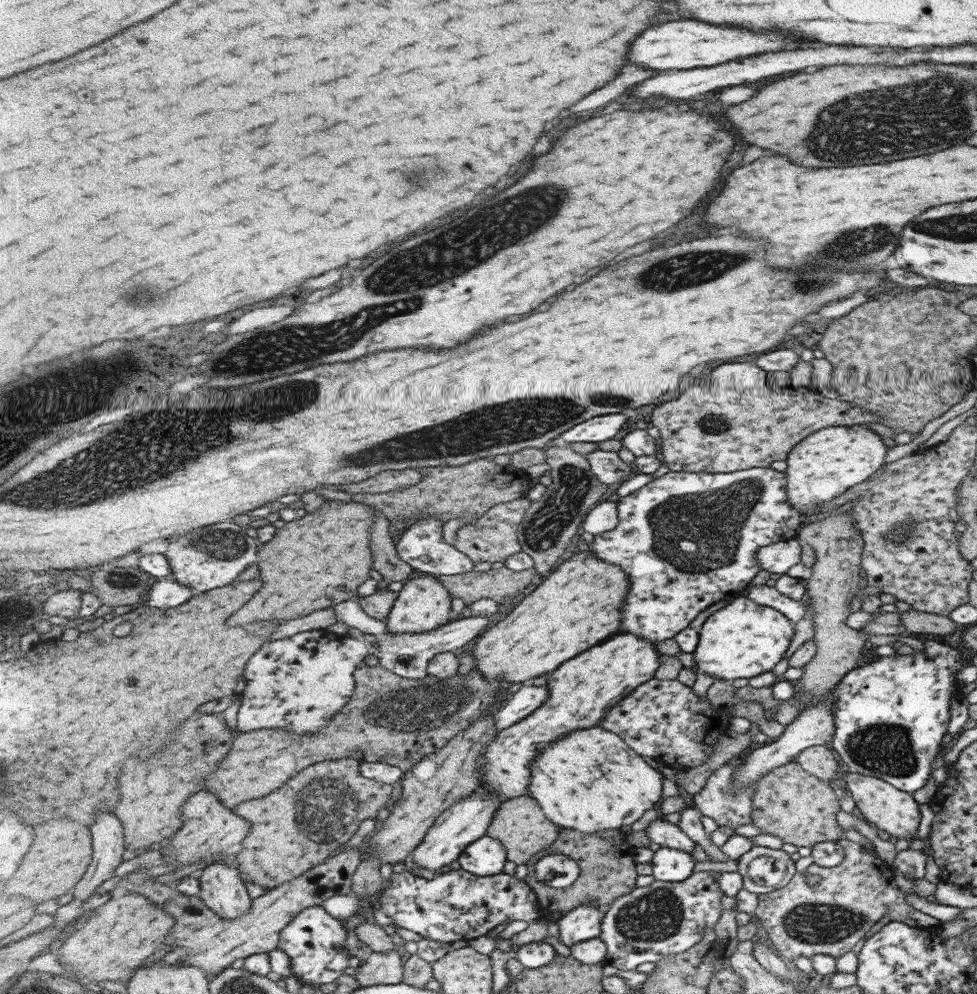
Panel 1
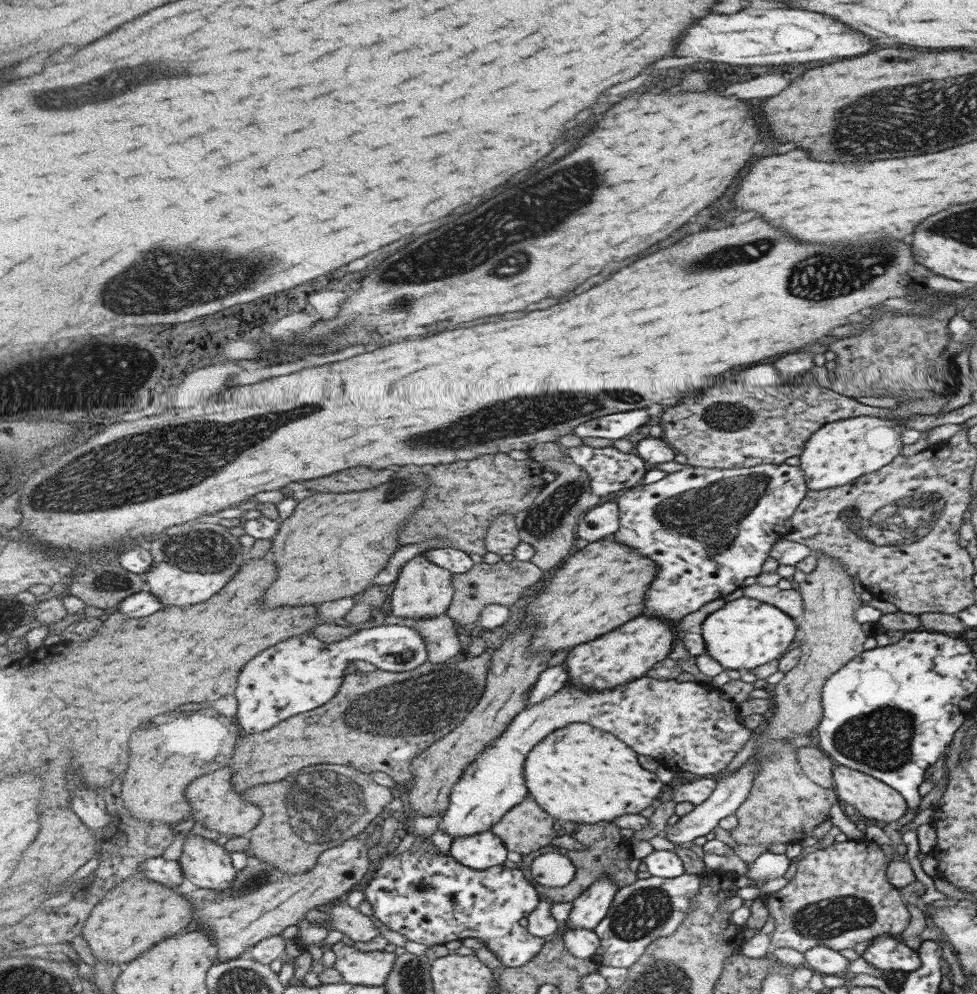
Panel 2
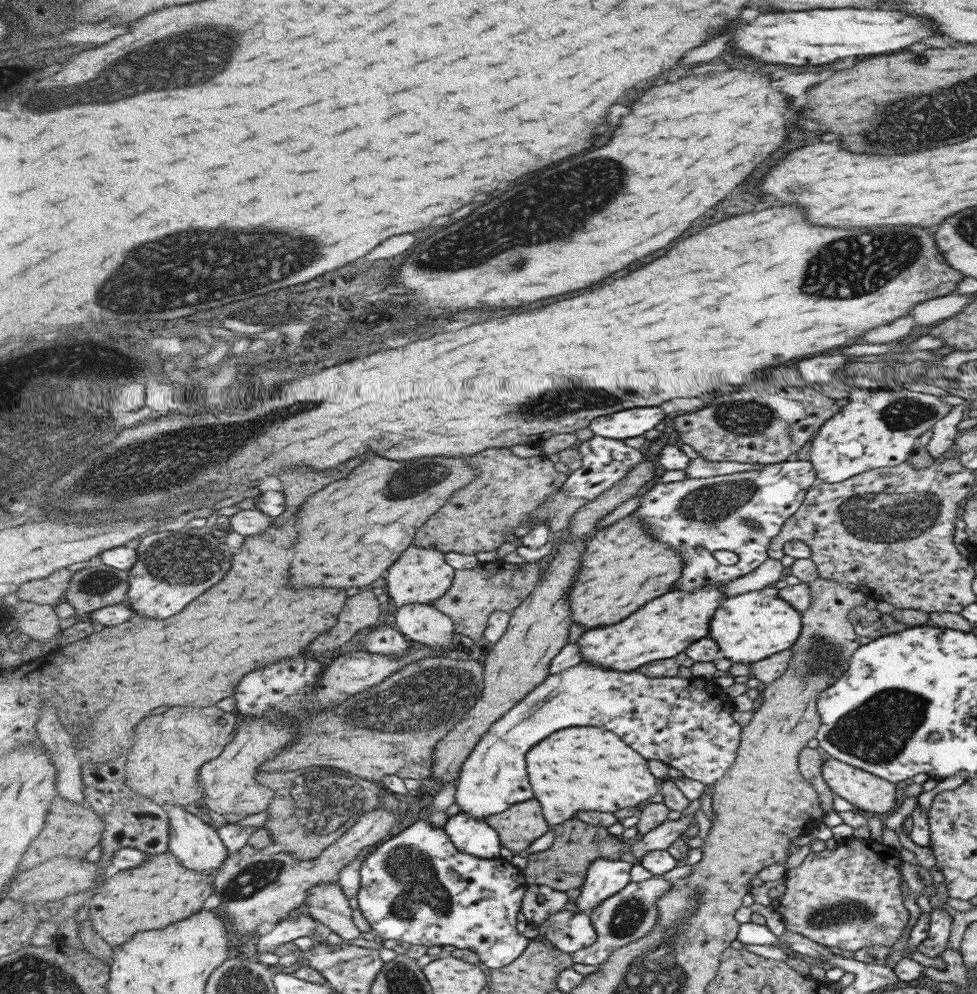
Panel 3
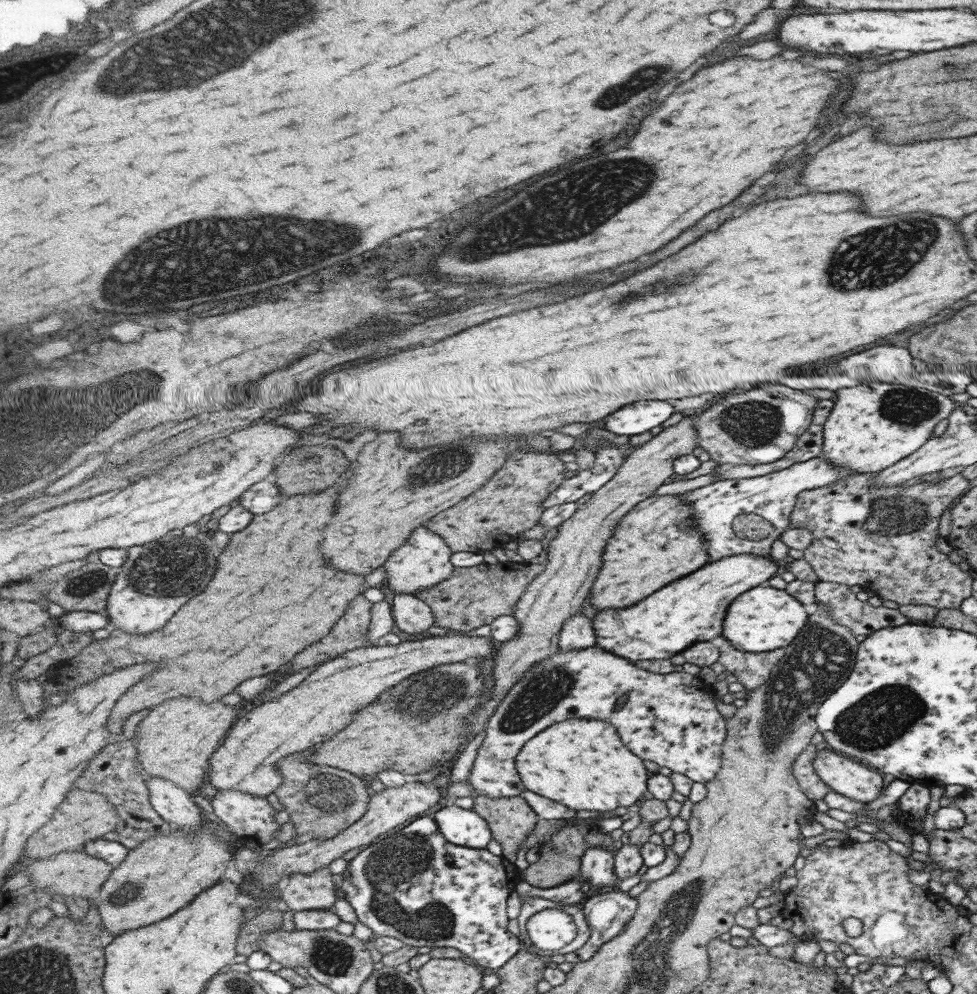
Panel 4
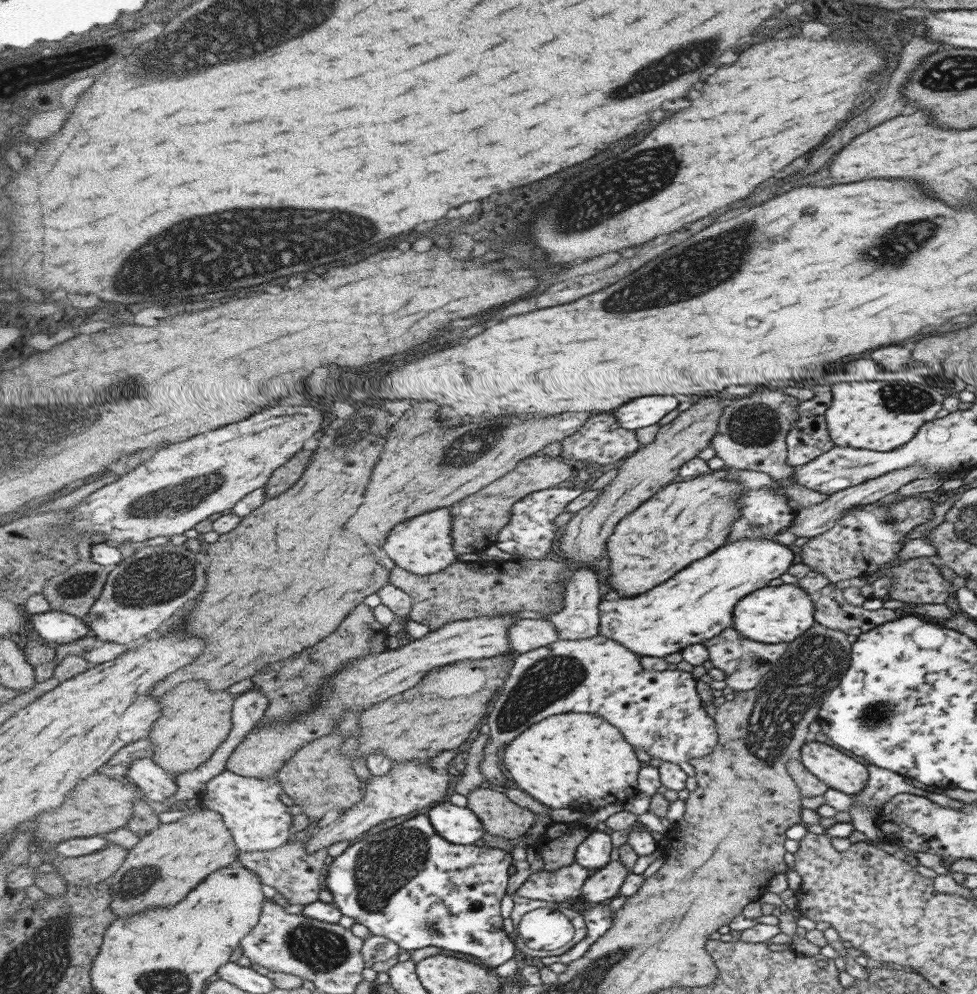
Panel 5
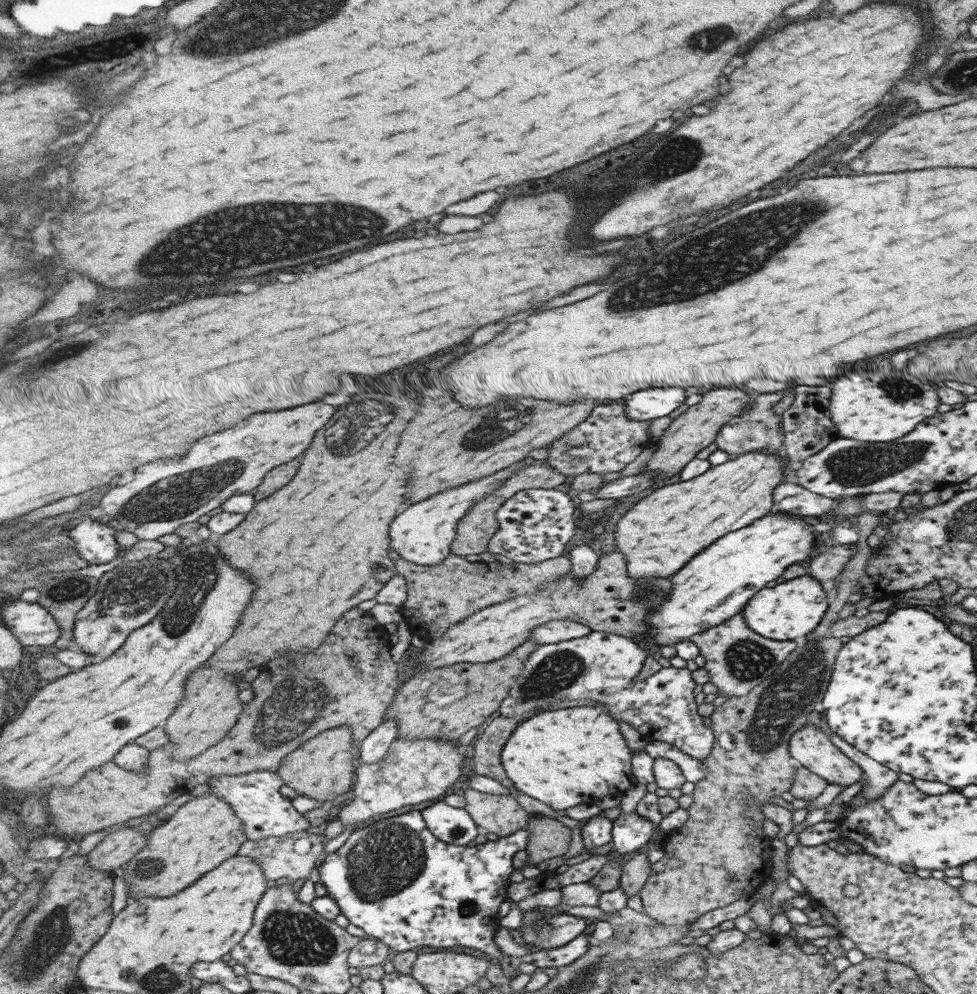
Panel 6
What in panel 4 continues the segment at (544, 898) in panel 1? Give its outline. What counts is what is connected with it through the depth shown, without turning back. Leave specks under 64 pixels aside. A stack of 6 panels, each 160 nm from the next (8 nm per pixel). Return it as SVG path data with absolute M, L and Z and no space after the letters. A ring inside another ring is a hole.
M574 824L573 828L569 825L569 828L563 828L551 840L549 839L549 842L545 842L545 846L543 846L543 858L536 863L528 865L522 871L523 880L533 886L544 889L566 883L575 877L581 877L582 858L589 847L598 846L612 849L615 845L609 833L601 832L595 824Z

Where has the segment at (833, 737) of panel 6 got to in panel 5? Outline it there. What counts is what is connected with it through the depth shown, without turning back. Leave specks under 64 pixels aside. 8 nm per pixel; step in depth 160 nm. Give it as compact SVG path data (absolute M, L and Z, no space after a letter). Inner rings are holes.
M865 764L869 777L862 791L850 795L851 804L848 808L850 823L854 830L864 834L868 841L883 845L885 836L874 825L874 810L882 805L887 798L896 794L917 794L913 785L903 781L903 777L885 768Z

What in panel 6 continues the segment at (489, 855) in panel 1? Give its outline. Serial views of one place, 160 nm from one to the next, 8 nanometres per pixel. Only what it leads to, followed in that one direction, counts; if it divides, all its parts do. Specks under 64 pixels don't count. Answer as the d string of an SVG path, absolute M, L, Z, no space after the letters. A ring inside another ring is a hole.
M445 802L433 803L422 810L429 830L443 842L453 845L466 845L482 832L472 814L464 808L453 808Z

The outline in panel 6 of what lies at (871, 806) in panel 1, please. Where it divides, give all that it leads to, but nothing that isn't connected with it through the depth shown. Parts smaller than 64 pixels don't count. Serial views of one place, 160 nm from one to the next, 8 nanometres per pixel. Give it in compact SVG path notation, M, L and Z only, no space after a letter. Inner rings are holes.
M805 724L788 738L788 750L796 765L803 766L827 784L849 786L863 778L863 772L850 758L847 758L817 726Z

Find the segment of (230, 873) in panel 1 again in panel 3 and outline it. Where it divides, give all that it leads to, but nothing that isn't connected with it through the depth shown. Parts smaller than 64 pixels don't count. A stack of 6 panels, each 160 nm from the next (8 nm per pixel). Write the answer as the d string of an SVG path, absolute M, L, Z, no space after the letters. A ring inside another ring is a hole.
M167 806L171 823L170 852L173 853L186 867L207 873L215 878L223 861L228 857L227 845L223 842L217 829L205 823L206 817L200 815L192 807Z

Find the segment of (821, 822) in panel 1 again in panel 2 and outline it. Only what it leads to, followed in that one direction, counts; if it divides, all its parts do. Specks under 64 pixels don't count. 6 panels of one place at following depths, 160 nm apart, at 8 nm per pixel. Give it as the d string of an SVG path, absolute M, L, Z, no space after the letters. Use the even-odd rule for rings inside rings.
M815 551L812 554L816 558L815 569L795 586L803 602L797 628L801 632L801 656L791 670L783 673L778 683L768 688L771 708L765 715L765 728L756 737L760 745L751 756L761 766L752 778L745 800L736 810L738 825L730 832L741 844L767 847L768 844L798 843L803 840L799 836L811 836L817 824L828 820L829 808L837 800L833 788L823 788L805 776L791 744L782 743L786 738L809 736L809 732L817 728L821 718L823 683L850 658L863 651L866 640L861 626L855 622L854 610L862 605L863 600L855 595L851 577L833 558Z

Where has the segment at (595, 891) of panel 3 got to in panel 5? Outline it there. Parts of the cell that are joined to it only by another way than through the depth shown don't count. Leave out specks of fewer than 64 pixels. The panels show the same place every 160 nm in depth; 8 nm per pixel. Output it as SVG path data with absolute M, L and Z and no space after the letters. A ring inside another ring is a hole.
M594 830L579 845L576 862L589 870L599 870L611 862L613 842L611 836L604 831Z

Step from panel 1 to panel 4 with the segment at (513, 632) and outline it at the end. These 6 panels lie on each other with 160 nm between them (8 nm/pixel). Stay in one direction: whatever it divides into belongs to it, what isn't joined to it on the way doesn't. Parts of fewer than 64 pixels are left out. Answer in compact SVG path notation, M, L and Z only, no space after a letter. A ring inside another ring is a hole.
M679 494L653 496L641 502L631 510L629 515L625 515L605 548L603 567L592 586L591 600L593 600L593 604L599 610L629 608L671 582L678 581L708 565L711 562L709 552L707 552L708 541L705 540L703 532L697 528L693 515L695 515L695 508L689 503L685 504L685 500Z

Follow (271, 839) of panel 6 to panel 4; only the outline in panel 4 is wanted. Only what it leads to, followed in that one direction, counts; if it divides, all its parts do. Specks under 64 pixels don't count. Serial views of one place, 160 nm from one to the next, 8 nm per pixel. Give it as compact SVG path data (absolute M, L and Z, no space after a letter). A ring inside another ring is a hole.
M328 867L309 874L294 872L279 889L288 909L297 911L333 909L337 902L333 872Z

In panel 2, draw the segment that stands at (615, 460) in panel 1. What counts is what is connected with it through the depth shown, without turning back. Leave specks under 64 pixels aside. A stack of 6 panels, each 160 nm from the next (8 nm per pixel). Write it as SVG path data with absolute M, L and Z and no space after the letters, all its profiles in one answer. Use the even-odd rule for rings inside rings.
M581 445L569 448L567 453L590 476L591 491L599 497L607 497L607 495L613 495L613 492L636 488L650 469L650 466L645 463L646 460L637 452L621 452L613 445L602 448Z

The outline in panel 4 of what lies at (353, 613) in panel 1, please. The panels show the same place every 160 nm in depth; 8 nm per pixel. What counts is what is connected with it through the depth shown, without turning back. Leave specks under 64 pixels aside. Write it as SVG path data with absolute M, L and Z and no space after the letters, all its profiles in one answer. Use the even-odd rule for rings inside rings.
M397 593L392 600L392 607L397 627L403 633L421 634L437 622L432 608L417 595Z

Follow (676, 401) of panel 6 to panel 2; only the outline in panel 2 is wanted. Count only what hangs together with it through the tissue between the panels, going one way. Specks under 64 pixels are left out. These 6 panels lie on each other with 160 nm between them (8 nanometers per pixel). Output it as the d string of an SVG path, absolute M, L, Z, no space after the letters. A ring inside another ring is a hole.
M647 409L631 410L631 412L619 412L609 414L595 420L579 425L575 434L581 438L608 438L609 440L621 440L621 438L636 438L637 430L649 422Z

